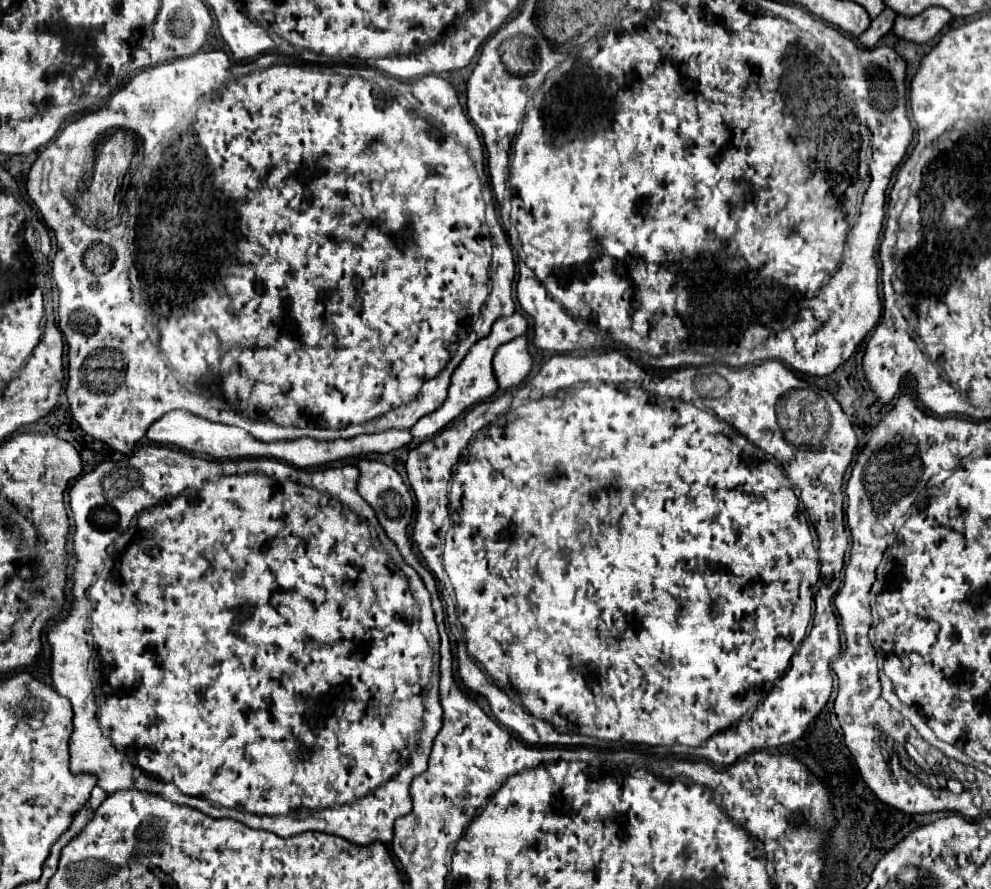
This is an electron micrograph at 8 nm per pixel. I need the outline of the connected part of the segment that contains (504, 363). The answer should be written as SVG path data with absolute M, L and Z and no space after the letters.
M520 336L502 344L502 348L498 348L492 360L492 368L500 390L520 386L532 368L532 358L528 354L528 338Z

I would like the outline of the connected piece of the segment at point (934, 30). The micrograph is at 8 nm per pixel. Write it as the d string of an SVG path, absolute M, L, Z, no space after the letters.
M928 8L922 16L916 16L916 18L896 16L892 32L898 38L904 38L908 42L924 44L930 38L934 38L950 20L952 16L944 8Z

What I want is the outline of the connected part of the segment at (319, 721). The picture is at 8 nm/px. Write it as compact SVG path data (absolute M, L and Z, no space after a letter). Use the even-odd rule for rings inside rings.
M148 444L140 446L130 458L124 458L120 462L98 464L92 472L80 476L72 484L70 488L70 510L72 510L72 520L74 520L72 554L76 558L76 566L72 572L74 604L70 606L68 616L48 630L48 644L52 652L50 676L54 680L54 688L70 700L72 710L74 710L74 718L72 718L74 730L70 734L72 774L96 776L98 778L96 784L106 794L114 794L118 790L140 790L140 792L162 796L164 800L170 800L174 804L192 806L212 818L232 818L250 828L264 828L284 838L306 832L306 830L318 830L326 834L336 834L358 846L368 846L376 840L382 840L384 844L392 842L394 820L398 816L406 816L412 812L410 780L426 772L432 742L442 728L442 706L440 706L439 696L440 637L438 626L434 622L430 594L422 578L416 574L416 570L412 570L404 562L396 544L386 536L386 532L378 524L374 510L358 494L358 474L360 472L356 466L340 466L340 468L328 468L322 472L308 472L308 470L300 470L296 466L290 466L275 458L214 462L214 460L205 460L174 447ZM346 564L348 566L352 564L354 566L352 572L356 572L358 576L364 574L364 564L372 564L372 570L378 574L376 582L374 584L370 582L366 590L360 586L352 586L352 588L346 586L346 578L348 578ZM106 736L112 738L116 748L122 746L124 750L128 750L130 758L138 766L134 766L128 756L122 756L122 752L118 752L110 744L110 740L106 740Z

